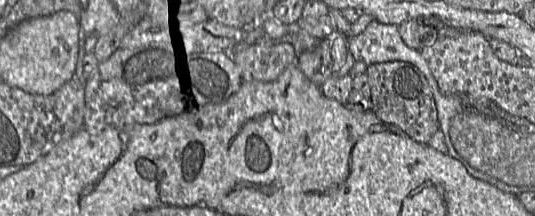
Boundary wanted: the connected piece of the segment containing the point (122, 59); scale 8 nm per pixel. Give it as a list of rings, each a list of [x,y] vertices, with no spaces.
[[[176,46],[118,48],[85,83],[83,129],[92,134],[109,127],[154,124],[187,106],[184,55]]]

